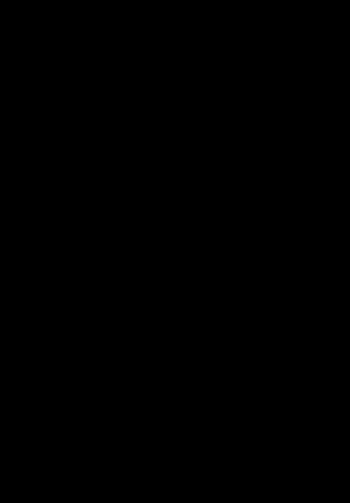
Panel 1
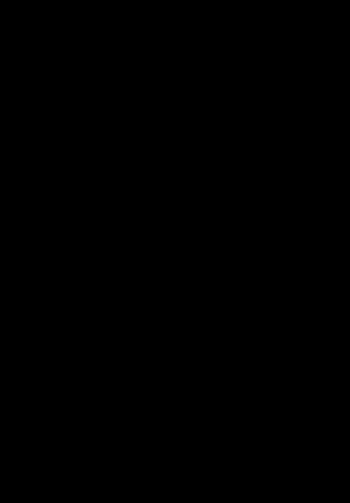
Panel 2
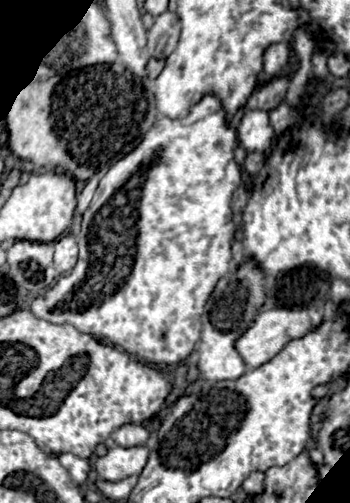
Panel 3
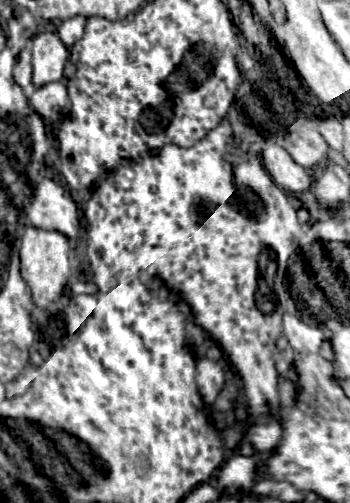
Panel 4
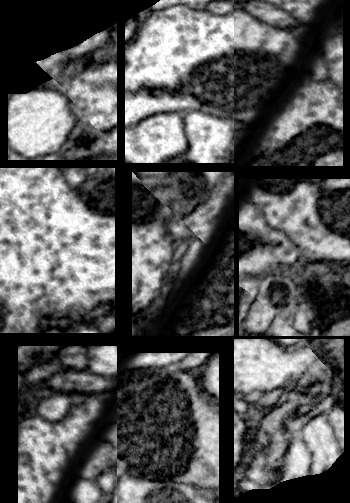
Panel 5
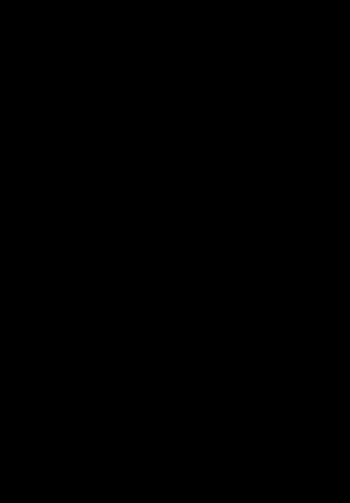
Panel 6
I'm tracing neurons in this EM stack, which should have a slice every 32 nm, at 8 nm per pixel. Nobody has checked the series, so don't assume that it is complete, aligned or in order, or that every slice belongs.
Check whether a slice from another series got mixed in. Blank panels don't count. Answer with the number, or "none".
none

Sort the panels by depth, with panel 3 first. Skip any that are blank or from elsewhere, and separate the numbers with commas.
3, 5, 4

